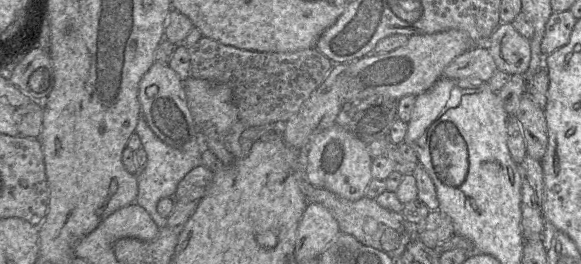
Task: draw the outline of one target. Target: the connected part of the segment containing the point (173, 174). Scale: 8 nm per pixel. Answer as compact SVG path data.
M141 109L135 133L139 136L142 147L147 155L144 168L137 174L138 194L135 203L148 212L160 229L166 227L168 218L162 217L158 213L157 204L159 200L166 197L174 197L179 182L193 168L201 164L201 154L204 148L199 147L190 148L188 150L179 150L167 145L150 129Z

